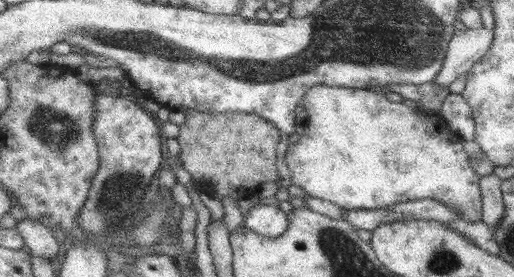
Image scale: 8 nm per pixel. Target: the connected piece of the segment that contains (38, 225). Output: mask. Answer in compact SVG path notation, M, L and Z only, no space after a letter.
M26 217L17 223L17 229L24 237L24 243L30 249L31 257L57 257L60 243L44 223Z

